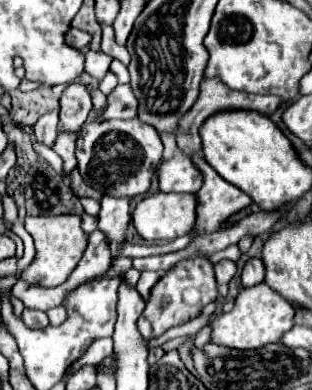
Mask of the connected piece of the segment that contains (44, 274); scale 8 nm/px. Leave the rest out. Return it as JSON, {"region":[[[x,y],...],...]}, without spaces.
{"region":[[[64,214],[64,216],[26,216],[24,226],[28,234],[32,234],[36,242],[36,256],[32,264],[18,276],[20,280],[28,284],[40,284],[40,286],[58,286],[62,284],[70,272],[80,262],[80,256],[84,254],[84,248],[88,244],[88,236],[80,228],[80,216],[76,214]]]}

